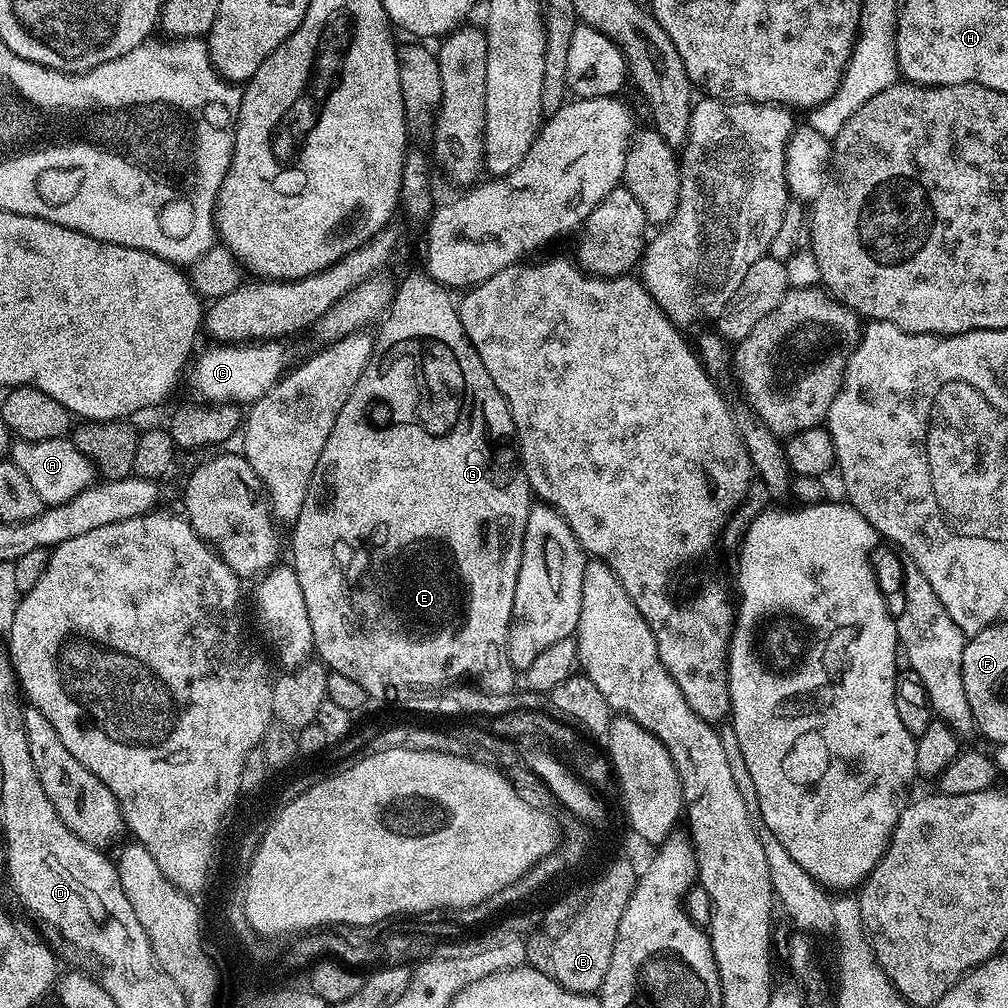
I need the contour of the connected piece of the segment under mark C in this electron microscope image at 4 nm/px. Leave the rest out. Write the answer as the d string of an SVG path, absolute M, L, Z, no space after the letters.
M265 340L263 342L245 342L242 344L217 343L216 348L208 348L196 360L196 388L205 396L205 401L215 402L217 405L229 403L235 406L251 406L261 400L284 375L288 364L288 352L281 345L281 341Z

